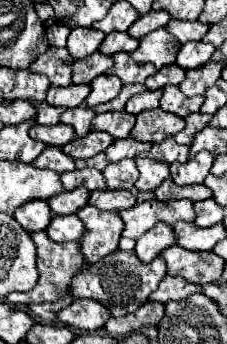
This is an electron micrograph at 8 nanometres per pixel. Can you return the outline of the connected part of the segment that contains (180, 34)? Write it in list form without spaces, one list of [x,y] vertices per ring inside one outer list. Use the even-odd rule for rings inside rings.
[[[170,20],[166,30],[174,34],[182,44],[190,40],[202,40],[202,36],[210,30],[210,24],[204,24],[200,20],[196,22],[186,22],[186,20]]]

